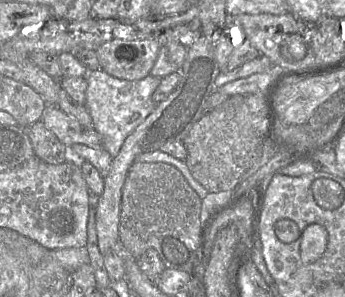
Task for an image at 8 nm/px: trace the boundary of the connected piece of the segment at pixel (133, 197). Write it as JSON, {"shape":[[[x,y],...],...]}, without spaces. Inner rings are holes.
{"shape":[[[134,162],[122,187],[119,245],[137,259],[147,249],[158,253],[165,268],[194,276],[201,261],[201,202],[181,172],[167,163]]]}

